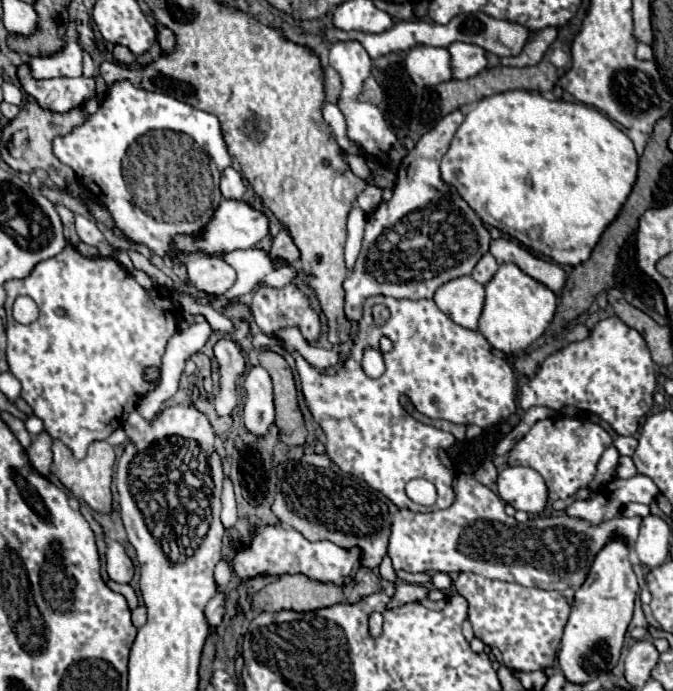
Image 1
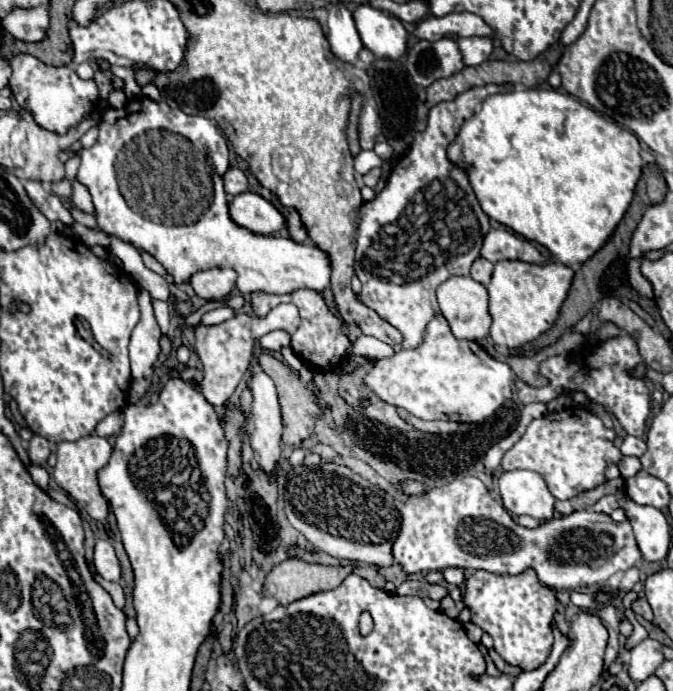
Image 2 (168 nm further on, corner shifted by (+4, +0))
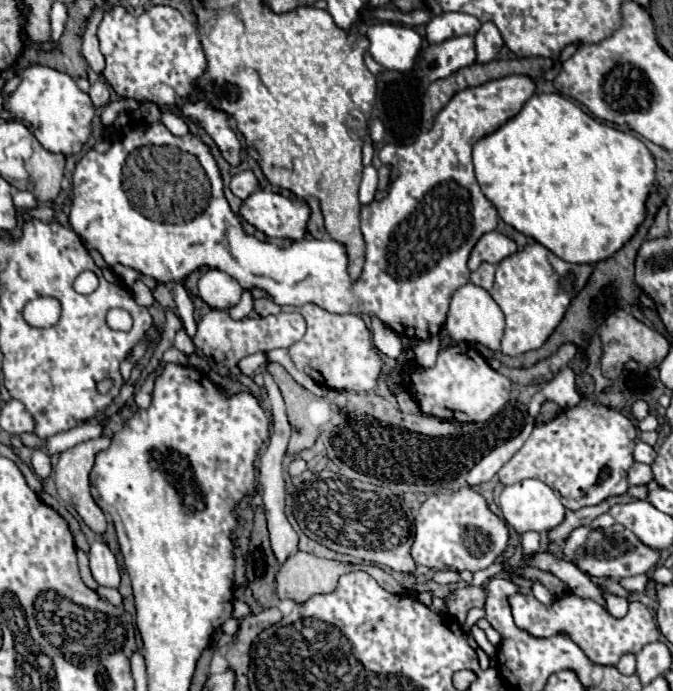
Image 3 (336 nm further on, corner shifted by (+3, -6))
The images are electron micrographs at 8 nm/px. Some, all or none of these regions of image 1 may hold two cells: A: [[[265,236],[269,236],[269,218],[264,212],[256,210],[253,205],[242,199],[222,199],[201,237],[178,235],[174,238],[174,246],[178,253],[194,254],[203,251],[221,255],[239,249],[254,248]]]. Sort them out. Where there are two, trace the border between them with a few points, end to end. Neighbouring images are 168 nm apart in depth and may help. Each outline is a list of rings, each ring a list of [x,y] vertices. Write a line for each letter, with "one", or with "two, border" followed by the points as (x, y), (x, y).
A: one

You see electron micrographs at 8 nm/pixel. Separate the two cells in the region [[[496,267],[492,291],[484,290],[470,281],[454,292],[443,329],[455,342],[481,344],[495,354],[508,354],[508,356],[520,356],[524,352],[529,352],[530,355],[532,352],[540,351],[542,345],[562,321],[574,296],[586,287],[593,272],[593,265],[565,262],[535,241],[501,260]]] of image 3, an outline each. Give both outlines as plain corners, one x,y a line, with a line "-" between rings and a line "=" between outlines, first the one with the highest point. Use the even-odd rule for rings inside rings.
535,241
532,244
524,245
522,249
501,260
496,267
493,288
489,294
492,295
505,316
500,354
508,354
508,356
520,356
524,352
529,352
530,355
532,352
540,351
542,345
562,321
574,296
586,287
593,272
593,265
565,262
554,252
547,250
545,246
=
467,282
465,286
458,288
451,296
449,312
443,325
445,334
454,341
470,342
470,344
481,344
493,351
495,354
501,351
501,341
505,329
505,316
496,304
489,291
481,286

